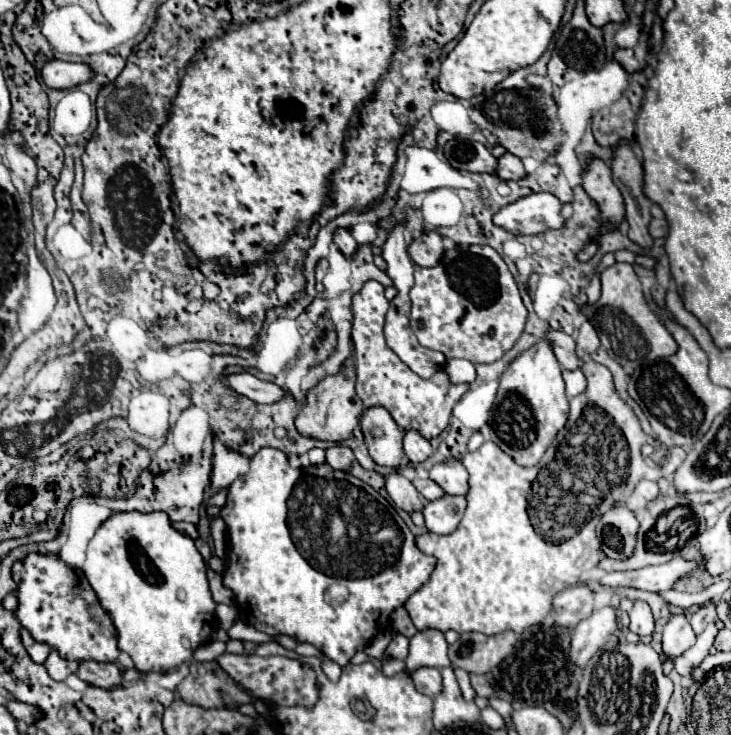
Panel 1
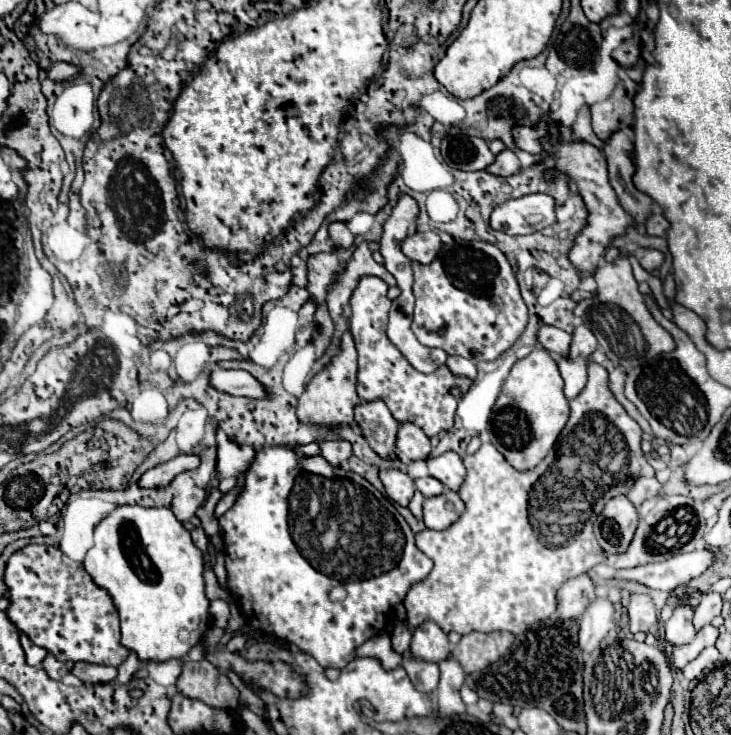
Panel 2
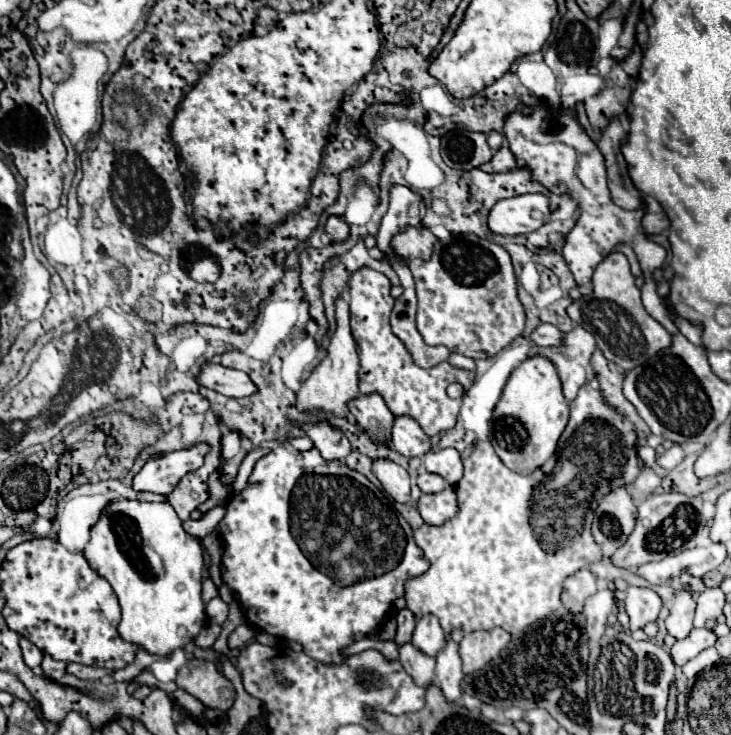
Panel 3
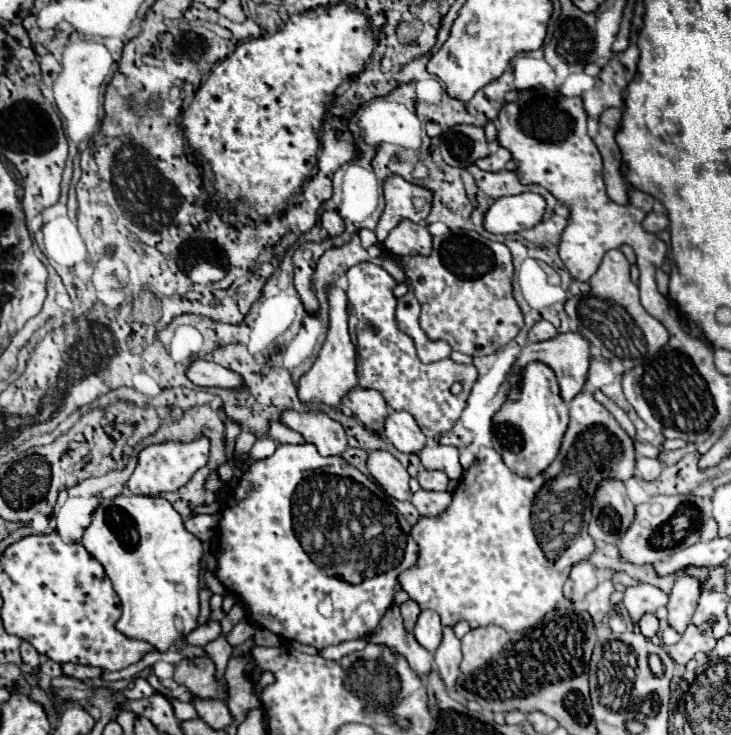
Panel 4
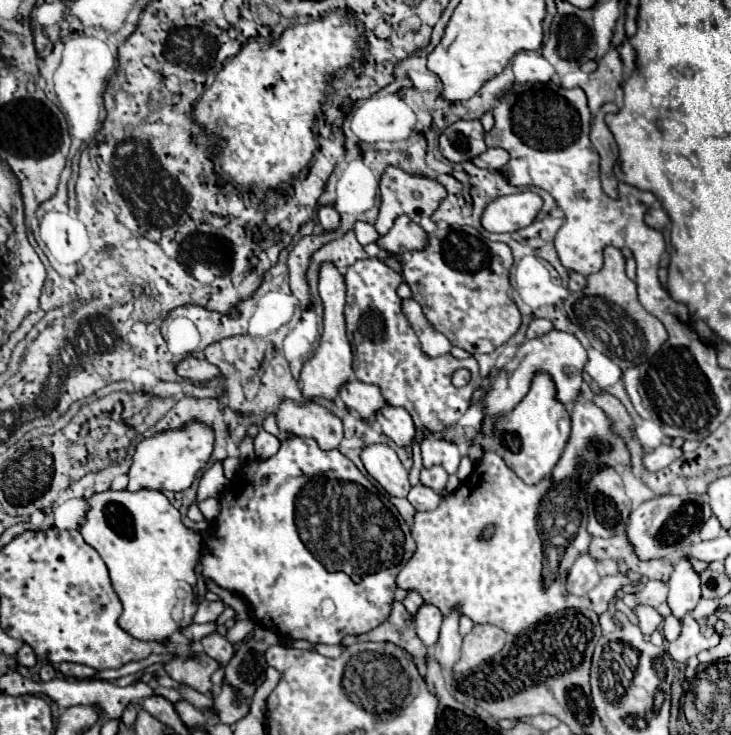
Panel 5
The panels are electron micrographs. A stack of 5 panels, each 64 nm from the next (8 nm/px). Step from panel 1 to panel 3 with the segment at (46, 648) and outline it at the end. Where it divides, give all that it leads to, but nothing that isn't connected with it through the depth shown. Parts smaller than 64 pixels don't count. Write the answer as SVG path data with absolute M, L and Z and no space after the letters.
M22 636L20 640L22 640L22 652L24 652L24 662L26 662L26 666L38 668L44 652L42 652L40 648L36 648L36 646L34 646L30 640L26 640L24 636Z

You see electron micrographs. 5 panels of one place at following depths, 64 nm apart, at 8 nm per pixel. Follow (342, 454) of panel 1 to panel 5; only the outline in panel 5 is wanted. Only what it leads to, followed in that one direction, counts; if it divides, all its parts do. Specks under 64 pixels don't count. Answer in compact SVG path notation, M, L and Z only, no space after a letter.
M284 400L276 420L280 430L304 438L314 438L322 450L336 450L344 438L342 420L314 402L298 406L292 400Z

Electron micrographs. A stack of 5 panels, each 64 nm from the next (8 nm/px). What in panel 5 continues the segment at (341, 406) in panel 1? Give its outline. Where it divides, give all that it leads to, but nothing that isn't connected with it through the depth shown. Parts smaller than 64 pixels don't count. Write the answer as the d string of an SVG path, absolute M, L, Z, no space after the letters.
M322 264L320 270L320 296L324 302L324 332L320 338L320 346L316 354L304 364L302 374L300 374L300 384L302 384L302 396L304 398L326 398L334 400L340 392L340 388L356 380L354 370L352 370L352 346L346 338L346 322L344 322L344 304L346 304L346 284L340 276L340 272L330 264Z

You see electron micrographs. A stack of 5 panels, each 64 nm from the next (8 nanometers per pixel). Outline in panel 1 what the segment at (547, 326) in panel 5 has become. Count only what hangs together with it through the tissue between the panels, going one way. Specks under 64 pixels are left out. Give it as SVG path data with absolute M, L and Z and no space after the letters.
M554 330L554 332L548 332L546 338L552 342L554 354L556 354L556 358L562 364L564 370L578 370L578 368L582 368L582 360L576 356L576 342L574 342L572 336Z

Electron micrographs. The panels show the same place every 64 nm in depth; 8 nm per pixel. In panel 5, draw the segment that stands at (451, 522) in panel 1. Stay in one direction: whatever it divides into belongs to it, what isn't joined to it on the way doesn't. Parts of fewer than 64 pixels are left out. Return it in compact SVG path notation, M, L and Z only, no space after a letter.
M420 484L420 486L414 486L414 488L410 490L408 500L410 500L410 504L412 504L416 510L428 512L428 510L438 508L438 504L444 500L444 496L440 496L438 492L434 492L434 490L430 490L430 488L426 488L426 486Z

